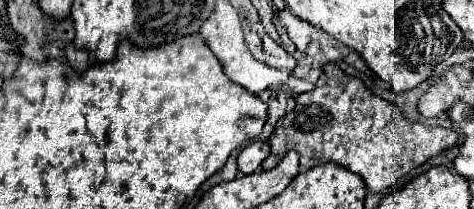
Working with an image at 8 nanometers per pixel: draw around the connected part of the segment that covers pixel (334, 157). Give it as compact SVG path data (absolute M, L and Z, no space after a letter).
M326 64L322 72L322 84L312 92L300 94L294 110L286 112L282 124L274 130L268 144L272 156L278 158L266 158L262 162L264 170L274 168L286 152L294 150L300 154L302 170L334 162L360 174L370 192L382 192L412 168L456 144L458 136L454 130L412 124L394 104L372 94L360 78L344 74L336 64Z

